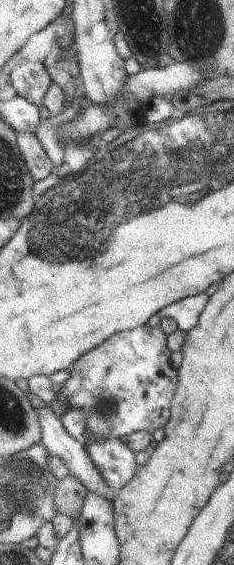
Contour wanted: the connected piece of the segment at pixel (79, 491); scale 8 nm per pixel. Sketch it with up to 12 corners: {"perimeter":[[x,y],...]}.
{"perimeter":[[70,475],[57,491],[60,513],[77,521],[90,495],[83,482]]}

